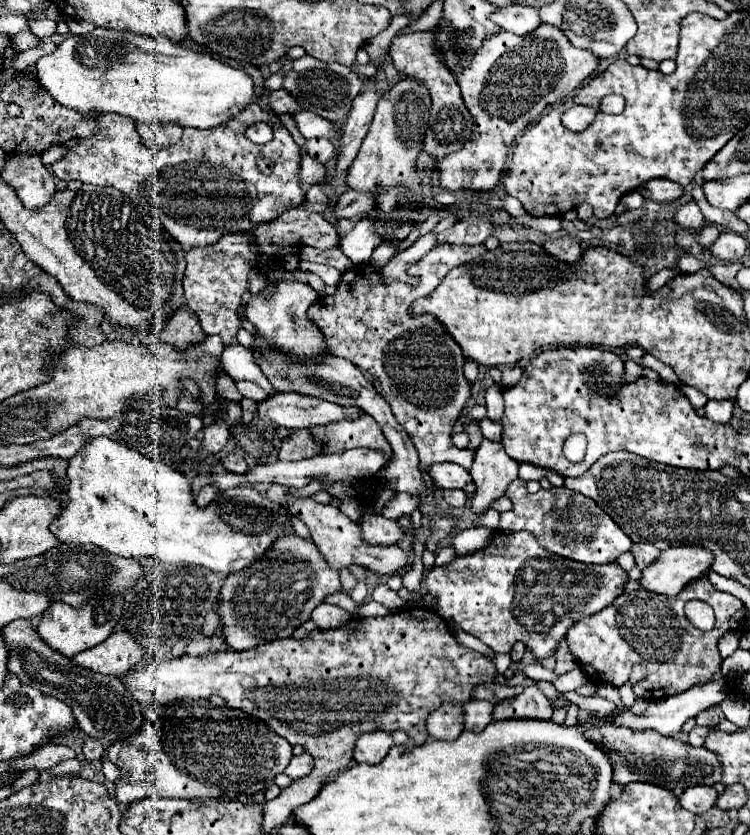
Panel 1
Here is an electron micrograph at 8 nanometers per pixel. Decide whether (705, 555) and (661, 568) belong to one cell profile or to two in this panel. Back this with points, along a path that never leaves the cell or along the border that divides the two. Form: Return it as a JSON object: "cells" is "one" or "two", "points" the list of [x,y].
{"cells":"one","points":[[683,563]]}

